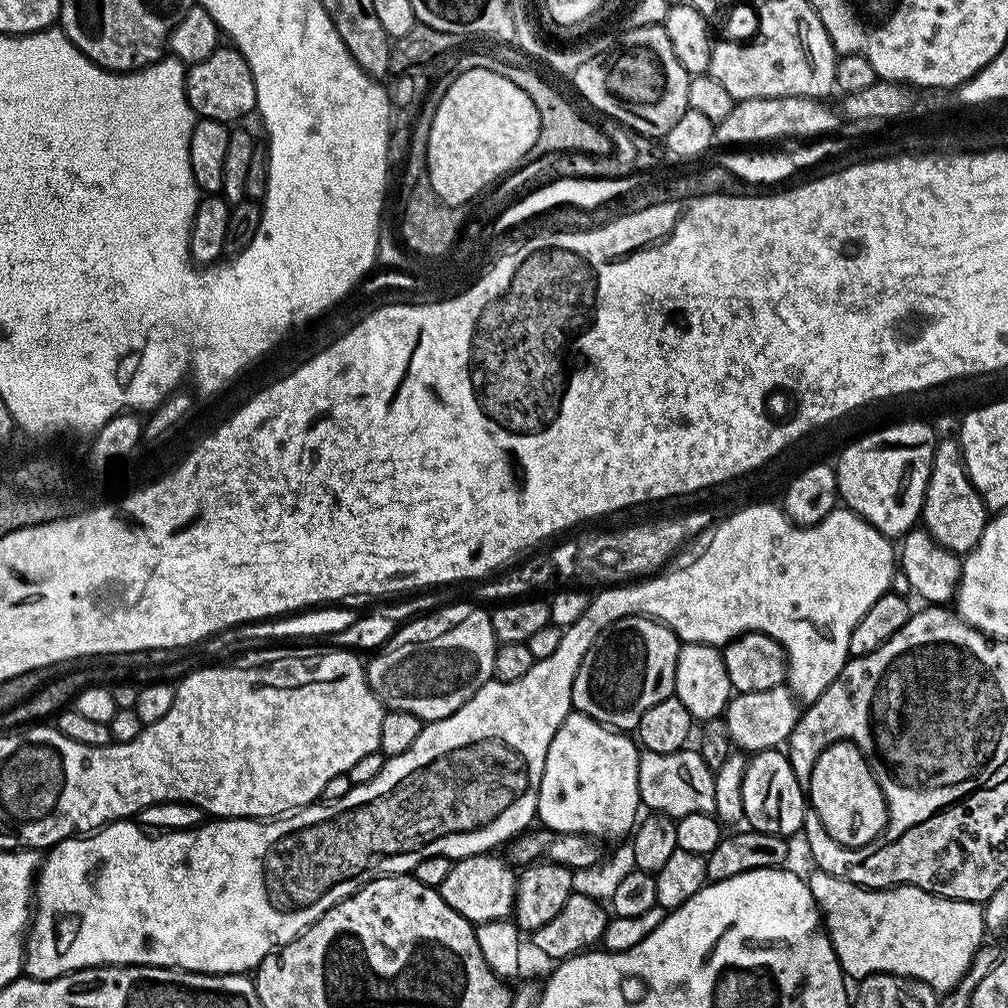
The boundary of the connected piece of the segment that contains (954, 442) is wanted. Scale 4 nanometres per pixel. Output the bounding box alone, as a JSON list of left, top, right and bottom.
[923,439,989,554]

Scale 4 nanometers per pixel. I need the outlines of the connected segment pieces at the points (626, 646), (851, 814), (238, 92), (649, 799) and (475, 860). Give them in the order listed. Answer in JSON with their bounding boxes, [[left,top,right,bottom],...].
[[572,616,680,734],[806,743,888,848],[184,46,256,125],[638,746,715,818],[439,854,517,926]]

